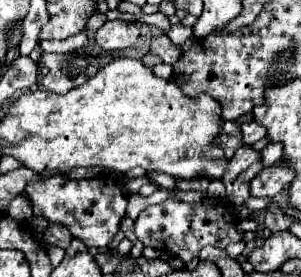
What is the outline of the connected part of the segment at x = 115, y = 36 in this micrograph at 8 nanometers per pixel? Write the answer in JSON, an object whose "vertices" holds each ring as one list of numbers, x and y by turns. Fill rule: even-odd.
{"vertices":[[106,20,98,32,96,32,96,44,102,50,124,50,130,48,136,40,138,40,138,26,134,22,126,22,126,20]]}

